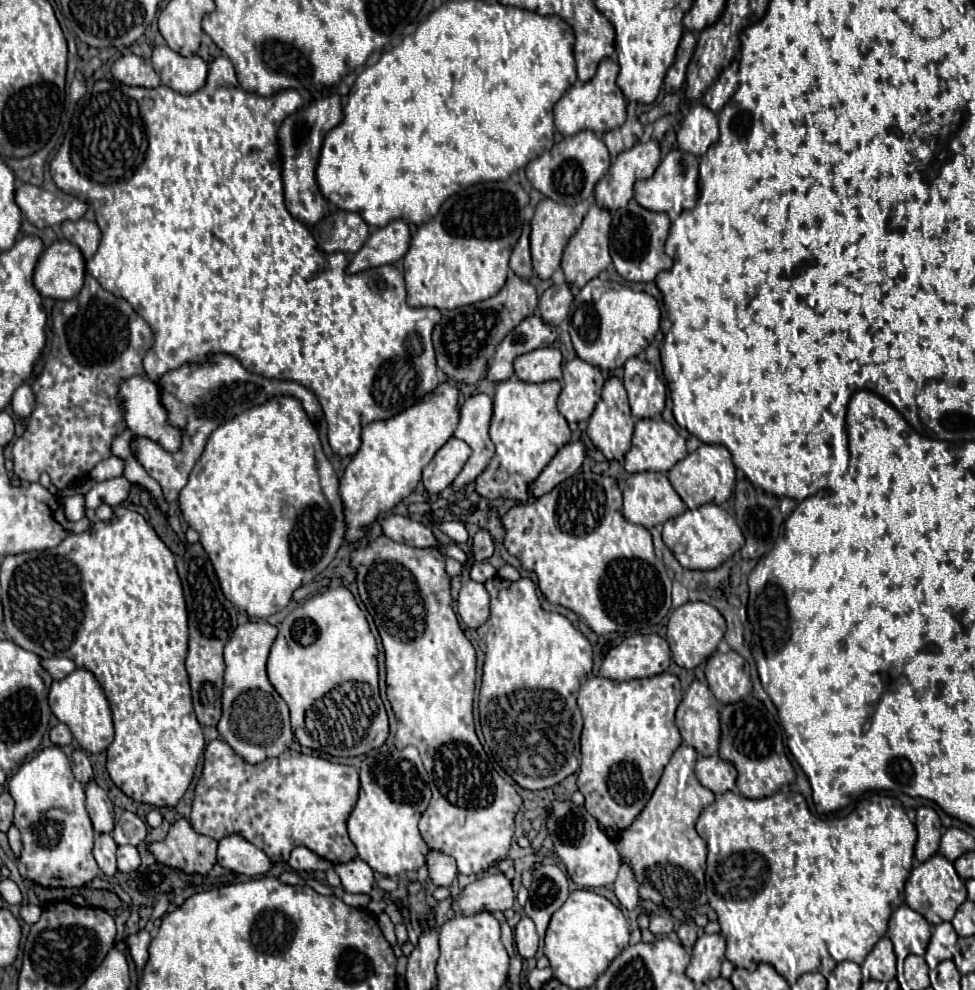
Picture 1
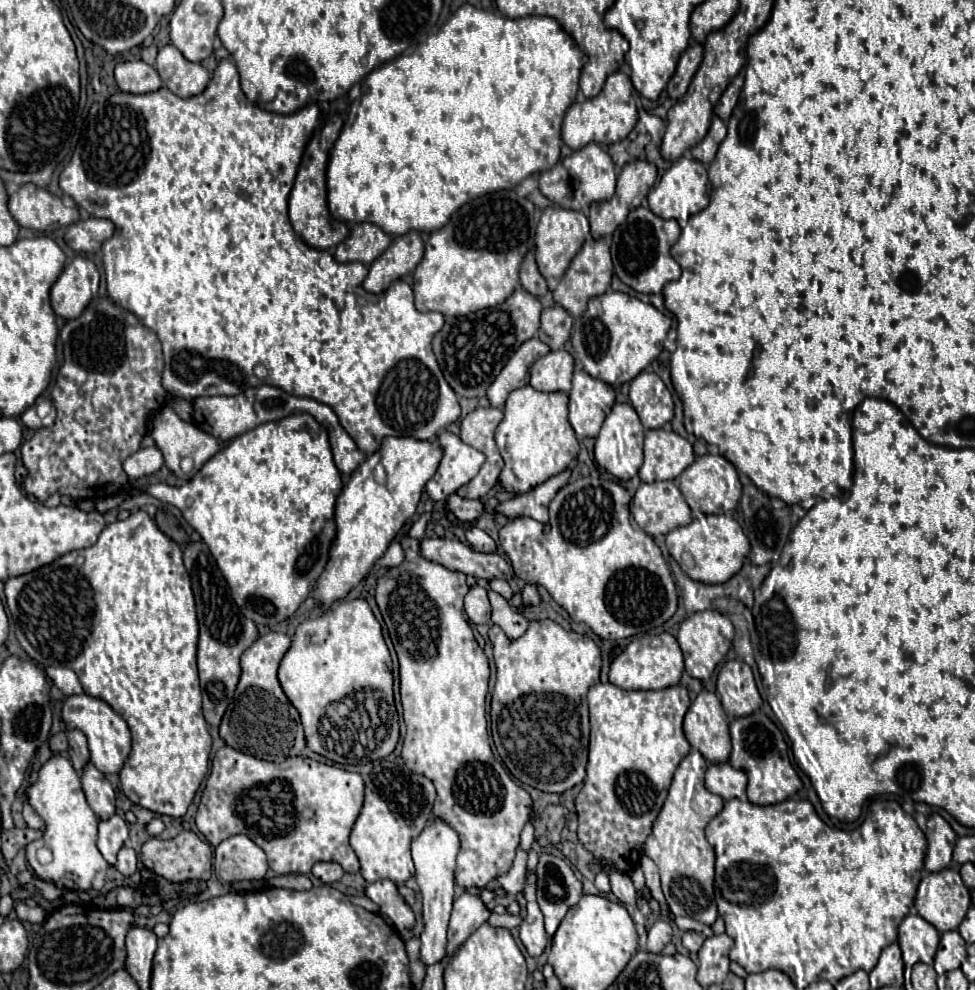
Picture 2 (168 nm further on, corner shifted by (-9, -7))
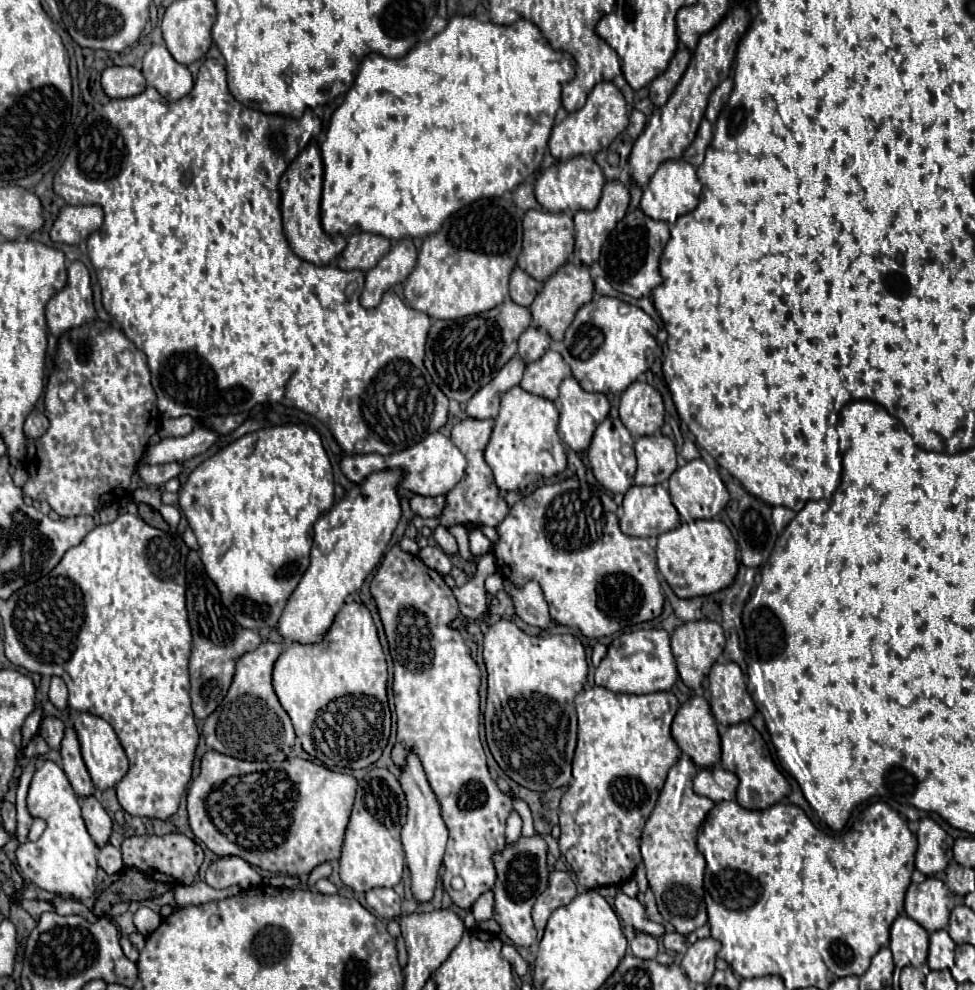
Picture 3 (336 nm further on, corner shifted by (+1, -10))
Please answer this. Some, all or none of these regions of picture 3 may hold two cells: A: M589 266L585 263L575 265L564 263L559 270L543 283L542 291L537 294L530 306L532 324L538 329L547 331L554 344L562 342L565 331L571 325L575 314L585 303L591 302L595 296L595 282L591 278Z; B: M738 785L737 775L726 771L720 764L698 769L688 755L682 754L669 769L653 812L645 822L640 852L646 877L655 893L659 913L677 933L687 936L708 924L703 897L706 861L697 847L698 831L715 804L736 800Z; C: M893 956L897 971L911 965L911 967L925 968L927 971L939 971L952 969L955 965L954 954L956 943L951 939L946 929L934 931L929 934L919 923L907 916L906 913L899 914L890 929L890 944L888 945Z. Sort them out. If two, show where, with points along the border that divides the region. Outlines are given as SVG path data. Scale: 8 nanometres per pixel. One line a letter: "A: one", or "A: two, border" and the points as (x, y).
A: one
B: two, border (699, 769), (692, 780), (692, 788), (699, 794), (708, 796), (715, 803)
C: two, border (929, 934), (927, 951), (925, 967)

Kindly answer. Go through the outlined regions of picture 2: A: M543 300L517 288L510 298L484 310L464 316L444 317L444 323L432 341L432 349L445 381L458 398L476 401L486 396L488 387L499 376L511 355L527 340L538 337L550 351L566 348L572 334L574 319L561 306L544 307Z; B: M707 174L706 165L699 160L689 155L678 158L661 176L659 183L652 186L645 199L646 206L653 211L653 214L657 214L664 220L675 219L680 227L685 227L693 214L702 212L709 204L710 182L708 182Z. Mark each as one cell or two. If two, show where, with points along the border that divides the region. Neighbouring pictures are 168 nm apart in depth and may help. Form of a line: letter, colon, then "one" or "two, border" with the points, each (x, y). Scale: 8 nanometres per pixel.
A: two, border (543, 306), (539, 316), (538, 336)
B: one

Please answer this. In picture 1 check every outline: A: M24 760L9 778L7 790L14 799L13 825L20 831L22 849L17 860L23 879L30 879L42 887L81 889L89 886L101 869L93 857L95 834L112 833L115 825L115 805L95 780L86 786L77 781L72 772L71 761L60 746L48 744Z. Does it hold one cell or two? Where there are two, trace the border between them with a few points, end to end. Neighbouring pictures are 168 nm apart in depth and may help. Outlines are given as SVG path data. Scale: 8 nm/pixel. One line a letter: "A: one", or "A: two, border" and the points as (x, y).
A: two, border (85, 786), (84, 805), (92, 830), (95, 833)

